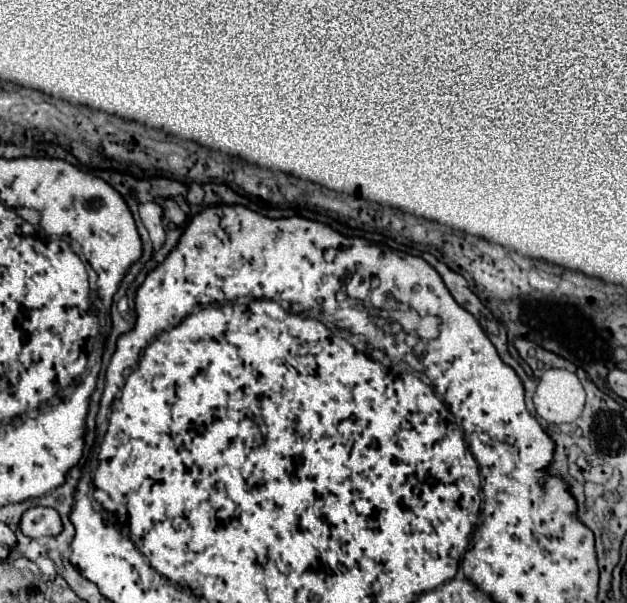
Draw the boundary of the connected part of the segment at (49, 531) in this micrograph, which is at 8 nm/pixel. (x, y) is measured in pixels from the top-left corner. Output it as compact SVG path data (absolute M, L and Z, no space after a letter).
M40 505L30 507L22 513L20 531L32 539L38 539L44 535L58 535L62 531L60 515L50 507L40 507Z

